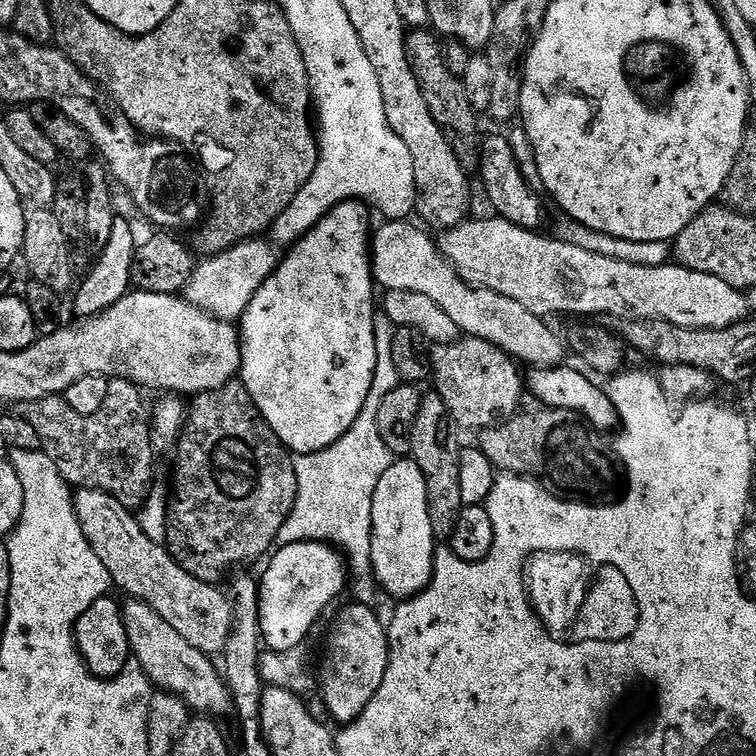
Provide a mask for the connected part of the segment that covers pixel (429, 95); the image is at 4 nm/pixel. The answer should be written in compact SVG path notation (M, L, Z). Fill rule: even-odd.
M427 27L409 31L406 35L406 58L410 62L410 70L414 70L414 78L418 78L418 86L422 90L422 98L426 98L426 106L430 106L430 114L434 114L442 134L446 134L450 146L459 154L464 171L475 173L480 167L480 120L464 89L465 81L450 74L450 69L446 67L441 37Z

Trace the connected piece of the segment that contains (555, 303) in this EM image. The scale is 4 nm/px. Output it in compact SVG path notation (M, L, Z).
M469 218L457 228L449 228L443 233L444 237L439 237L440 253L446 257L454 266L454 270L468 284L472 284L476 288L485 288L486 290L494 290L498 294L506 294L506 298L514 298L514 302L519 302L521 306L526 306L526 310L530 310L535 316L543 316L545 318L553 318L559 312L573 312L576 318L604 318L600 316L617 316L620 322L630 320L661 320L662 322L670 322L674 326L682 326L690 330L722 330L729 328L735 324L743 324L749 319L750 309L748 306L748 297L743 291L734 286L730 286L726 282L722 282L722 278L714 278L714 274L706 274L698 270L690 270L683 268L678 262L669 262L667 264L659 264L658 266L638 266L634 262L622 262L618 258L606 258L602 254L594 254L590 250L582 250L582 246L574 246L566 243L565 240L553 238L551 235L539 236L539 231L531 228L523 228L522 226L514 226L509 220L501 220L499 218L491 218L492 220L475 220Z

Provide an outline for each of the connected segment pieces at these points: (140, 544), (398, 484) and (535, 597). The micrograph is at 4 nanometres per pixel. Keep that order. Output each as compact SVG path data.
M78 488L75 489L72 501L78 522L82 526L82 534L86 534L86 542L90 542L94 554L102 558L102 566L106 566L111 583L117 584L125 592L125 597L145 600L150 607L158 610L158 614L162 614L162 618L166 618L166 622L170 622L170 626L174 626L174 630L178 630L178 634L182 634L182 638L186 638L190 646L209 654L223 653L226 642L233 634L232 604L229 597L225 593L223 596L216 589L219 587L215 583L207 584L194 578L194 574L186 574L186 570L182 570L179 562L168 553L167 547L148 538L137 517L122 506L122 502L118 502L118 498L114 498L111 492Z
M396 458L378 478L372 515L372 569L376 583L397 601L409 600L428 588L434 574L438 541L430 526L426 478L411 458Z
M542 552L532 557L526 565L526 583L528 586L528 599L531 600L533 608L542 624L552 633L561 632L570 628L571 622L577 620L581 612L582 603L590 594L588 588L589 561L574 552Z

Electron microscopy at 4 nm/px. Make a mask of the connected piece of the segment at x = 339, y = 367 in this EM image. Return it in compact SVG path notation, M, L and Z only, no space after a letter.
M346 200L343 204L327 212L305 236L300 237L295 244L287 249L288 257L277 263L276 269L266 278L266 282L254 294L250 306L246 306L244 317L238 321L240 333L240 371L238 373L239 383L246 386L250 398L254 398L254 406L266 418L270 430L274 430L276 437L282 441L285 448L296 456L305 456L321 452L330 447L358 418L362 406L366 406L366 398L370 394L370 386L374 382L374 370L378 362L378 350L376 349L376 312L378 316L378 285L372 275L372 254L370 251L370 237L374 232L372 224L373 213L367 203L359 200Z

